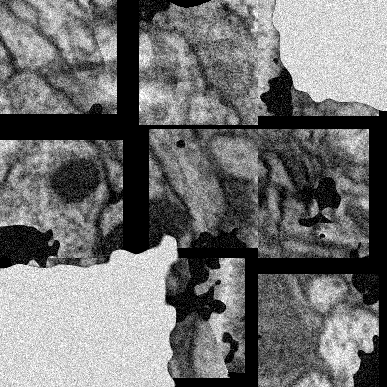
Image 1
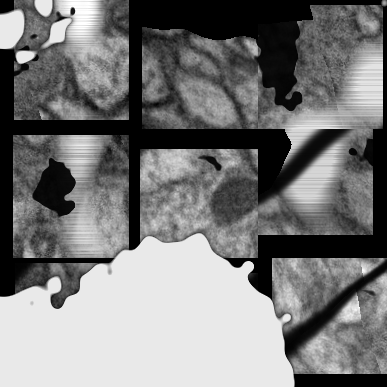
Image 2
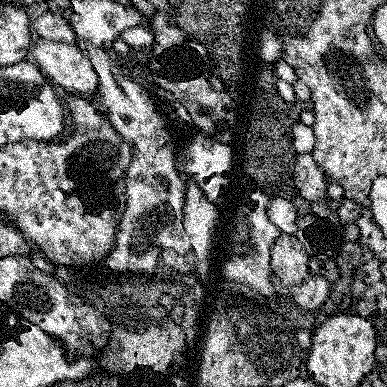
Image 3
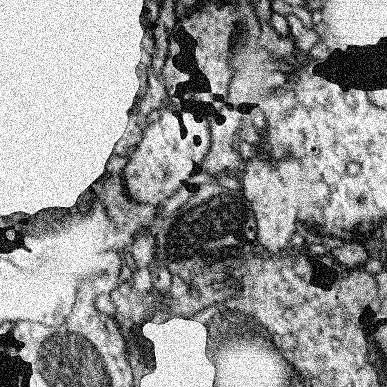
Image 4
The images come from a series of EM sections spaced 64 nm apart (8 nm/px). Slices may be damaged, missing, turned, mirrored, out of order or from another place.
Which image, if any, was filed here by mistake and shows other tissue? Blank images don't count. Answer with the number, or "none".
4

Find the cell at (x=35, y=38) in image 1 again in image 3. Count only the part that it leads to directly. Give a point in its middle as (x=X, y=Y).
(x=65, y=64)

